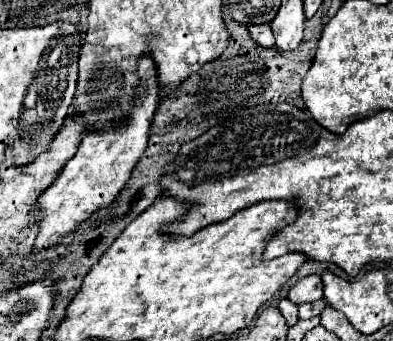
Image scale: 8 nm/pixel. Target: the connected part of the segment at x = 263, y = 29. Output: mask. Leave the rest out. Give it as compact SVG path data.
M253 25L253 27L249 27L249 31L251 31L251 39L255 39L259 45L275 47L275 39L273 39L269 25Z

